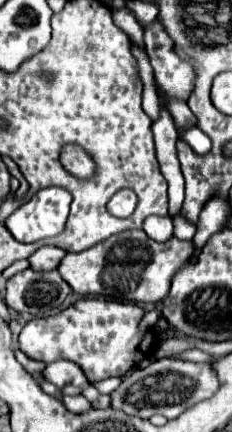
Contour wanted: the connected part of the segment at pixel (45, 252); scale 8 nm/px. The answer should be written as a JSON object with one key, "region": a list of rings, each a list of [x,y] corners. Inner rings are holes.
{"region":[[[42,246],[38,248],[30,258],[30,268],[36,272],[48,272],[48,270],[56,270],[56,266],[60,264],[60,260],[66,256],[66,252],[62,248],[56,246]]]}

